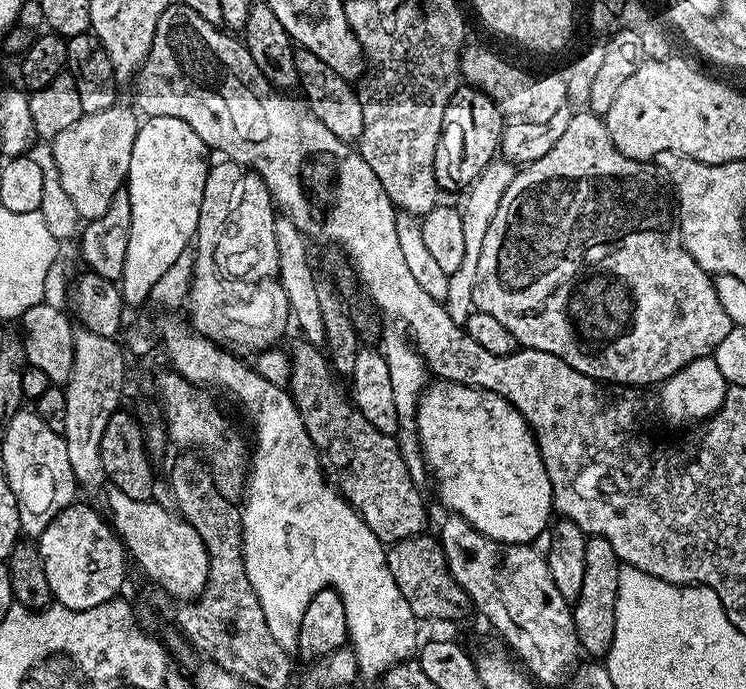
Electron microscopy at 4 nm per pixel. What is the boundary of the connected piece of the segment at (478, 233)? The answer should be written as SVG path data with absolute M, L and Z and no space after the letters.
M495 158L483 168L482 172L467 189L464 208L461 207L462 234L465 235L465 253L462 258L462 266L458 270L448 273L446 290L442 297L444 308L450 314L452 321L458 326L467 325L470 314L476 308L474 294L476 293L476 279L478 278L478 261L482 254L483 239L497 213L502 196L509 189L510 182L516 176L515 165L503 158Z

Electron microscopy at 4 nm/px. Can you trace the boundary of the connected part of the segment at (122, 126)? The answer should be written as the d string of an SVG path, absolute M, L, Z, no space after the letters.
M115 104L104 111L84 113L78 122L74 122L74 126L62 130L62 134L58 134L50 141L51 163L58 170L62 188L66 190L66 194L70 194L70 202L74 202L83 221L87 222L106 214L114 194L125 185L139 125L140 118L133 107Z

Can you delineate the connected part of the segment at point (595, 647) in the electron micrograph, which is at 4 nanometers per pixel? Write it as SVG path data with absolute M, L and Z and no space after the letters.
M588 536L586 539L586 574L582 574L582 590L576 595L572 617L578 634L578 642L589 657L607 657L614 642L616 629L616 599L620 589L622 562L614 554L614 546L601 536Z

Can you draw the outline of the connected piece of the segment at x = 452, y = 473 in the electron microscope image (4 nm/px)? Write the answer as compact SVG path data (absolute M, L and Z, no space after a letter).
M451 382L429 383L416 407L415 433L425 465L430 469L431 479L432 476L436 479L440 500L449 513L466 518L466 522L474 525L481 534L500 541L501 545L531 545L536 542L532 540L538 539L547 528L549 531L554 516L550 478L528 423L509 400L484 388Z

